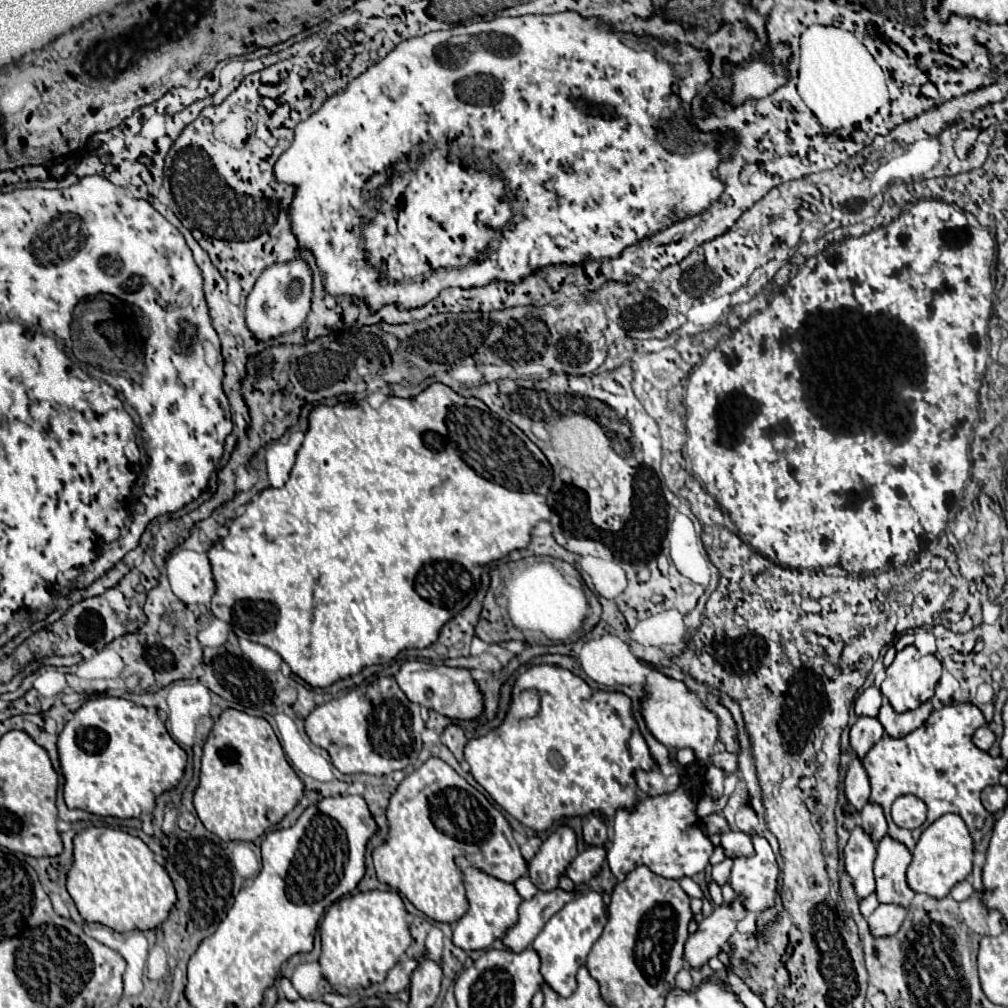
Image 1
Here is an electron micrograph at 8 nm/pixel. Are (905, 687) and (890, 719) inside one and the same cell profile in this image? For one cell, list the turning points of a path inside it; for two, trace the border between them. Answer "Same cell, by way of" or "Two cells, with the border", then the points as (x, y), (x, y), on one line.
Two cells, with the border (884, 698), (890, 701), (892, 708), (896, 712), (901, 713), (915, 710), (920, 704), (932, 701)

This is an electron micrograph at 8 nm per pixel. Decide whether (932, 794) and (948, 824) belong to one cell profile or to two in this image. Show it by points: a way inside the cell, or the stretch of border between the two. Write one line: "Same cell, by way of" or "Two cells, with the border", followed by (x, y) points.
Two cells, with the border (922, 834), (930, 824), (936, 822), (944, 814), (949, 813), (960, 814), (964, 819), (965, 825), (968, 825), (968, 828), (971, 829)

